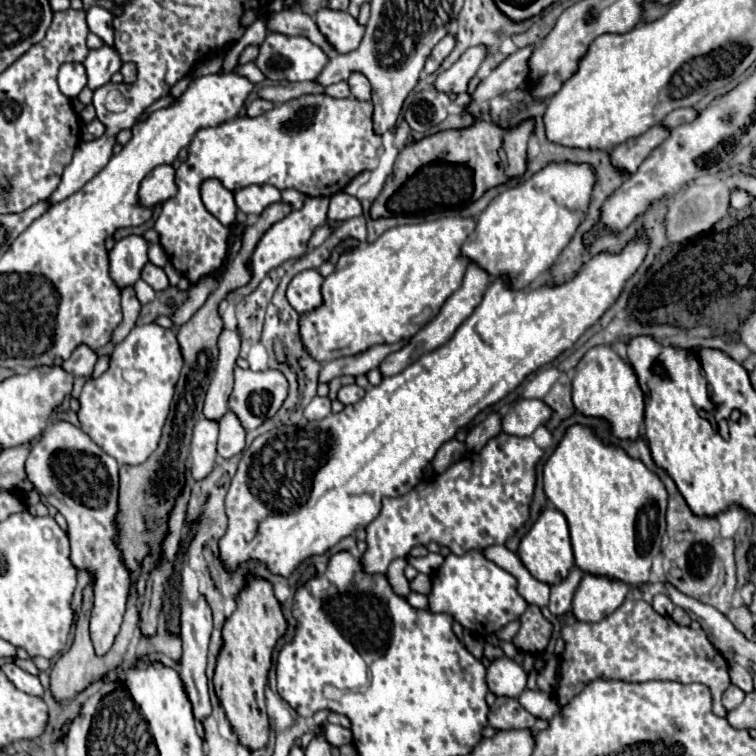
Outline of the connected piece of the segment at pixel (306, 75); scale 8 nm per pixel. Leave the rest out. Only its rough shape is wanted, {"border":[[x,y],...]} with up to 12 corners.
{"border":[[270,32],[256,64],[270,80],[318,78],[330,60],[304,36]]}

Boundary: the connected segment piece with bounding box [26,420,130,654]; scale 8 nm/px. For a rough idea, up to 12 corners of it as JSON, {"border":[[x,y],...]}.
{"border":[[52,420],[26,476],[66,518],[94,578],[90,636],[106,654],[130,576],[114,544],[118,464]]}

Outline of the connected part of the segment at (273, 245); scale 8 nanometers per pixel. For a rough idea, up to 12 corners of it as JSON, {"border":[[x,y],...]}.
{"border":[[306,198],[272,224],[252,254],[252,292],[272,268],[308,250],[328,198]]}

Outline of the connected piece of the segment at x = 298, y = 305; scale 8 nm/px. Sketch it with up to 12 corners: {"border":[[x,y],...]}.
{"border":[[318,270],[292,278],[286,298],[298,314],[322,304]]}

